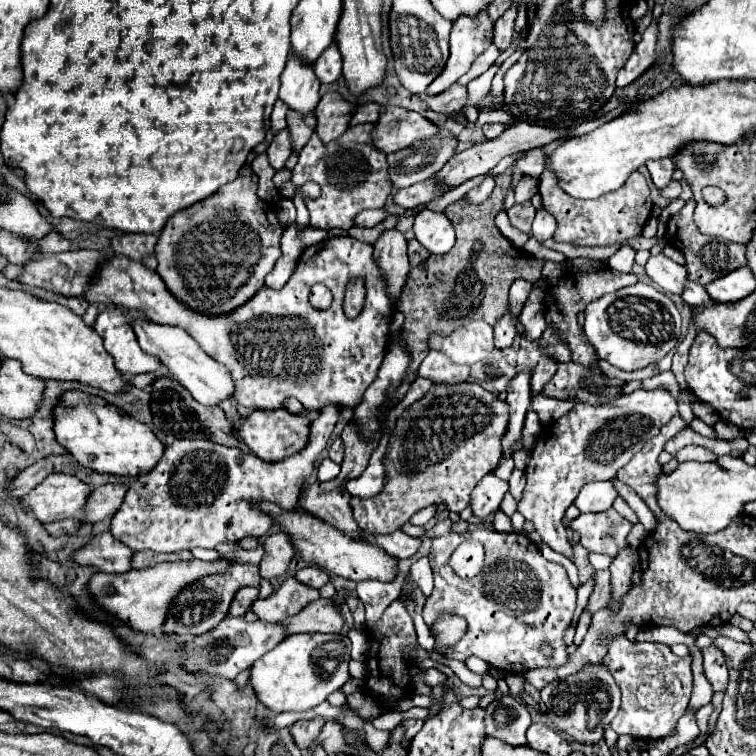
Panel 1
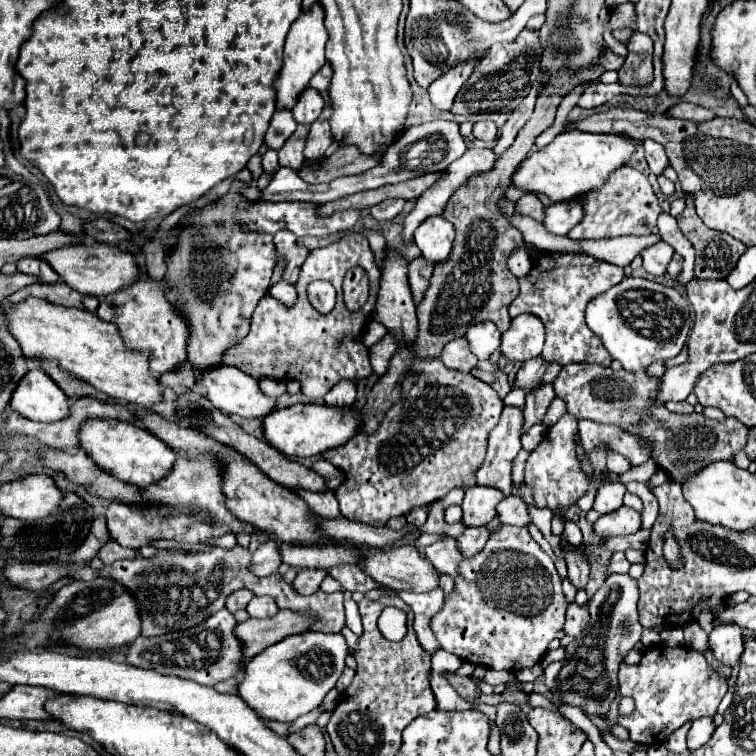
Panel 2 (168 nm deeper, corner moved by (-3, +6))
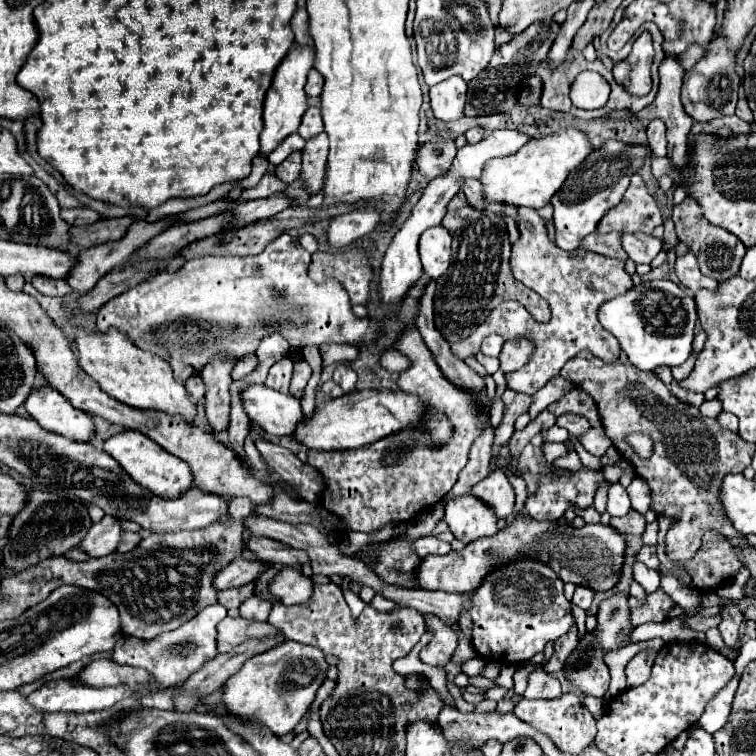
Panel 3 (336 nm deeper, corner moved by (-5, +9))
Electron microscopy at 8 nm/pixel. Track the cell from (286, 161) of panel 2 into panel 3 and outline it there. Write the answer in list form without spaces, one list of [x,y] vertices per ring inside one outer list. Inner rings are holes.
[[[293,152],[281,166],[275,168],[275,176],[285,184],[291,184],[299,178],[301,172],[301,152]]]

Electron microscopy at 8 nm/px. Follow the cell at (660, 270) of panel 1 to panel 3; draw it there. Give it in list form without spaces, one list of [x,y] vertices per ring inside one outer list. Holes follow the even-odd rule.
[[[621,234],[621,246],[637,264],[651,264],[661,252],[663,242],[651,234]]]

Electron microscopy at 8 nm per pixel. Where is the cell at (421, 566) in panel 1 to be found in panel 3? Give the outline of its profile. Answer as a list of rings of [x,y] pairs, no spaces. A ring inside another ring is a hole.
[[[425,614],[425,620],[427,620],[427,628],[433,632],[433,640],[421,650],[421,662],[437,666],[437,668],[443,668],[453,656],[457,636],[439,618],[435,618],[431,614]]]

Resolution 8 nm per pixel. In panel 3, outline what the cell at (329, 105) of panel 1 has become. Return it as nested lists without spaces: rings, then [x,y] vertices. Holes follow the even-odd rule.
[[[319,134],[311,140],[307,140],[303,148],[303,170],[301,180],[303,188],[309,194],[317,194],[323,188],[325,178],[325,166],[327,166],[327,134]]]

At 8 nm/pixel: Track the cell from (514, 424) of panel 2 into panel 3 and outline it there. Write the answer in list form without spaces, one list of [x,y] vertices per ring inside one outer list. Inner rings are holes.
[[[501,468],[493,470],[487,478],[475,484],[471,494],[481,498],[481,502],[485,502],[495,512],[497,518],[507,518],[509,514],[513,514],[515,492]]]

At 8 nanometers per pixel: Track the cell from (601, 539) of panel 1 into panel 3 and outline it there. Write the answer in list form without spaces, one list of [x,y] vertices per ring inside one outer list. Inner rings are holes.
[[[631,510],[627,516],[623,518],[611,518],[611,526],[621,532],[621,534],[633,534],[633,536],[641,536],[645,532],[645,518]]]

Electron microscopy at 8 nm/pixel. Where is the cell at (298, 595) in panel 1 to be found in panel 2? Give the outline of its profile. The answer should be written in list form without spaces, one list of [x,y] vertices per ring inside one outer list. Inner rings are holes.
[[[253,597],[247,605],[247,613],[251,617],[273,617],[277,613],[277,605],[271,597]]]

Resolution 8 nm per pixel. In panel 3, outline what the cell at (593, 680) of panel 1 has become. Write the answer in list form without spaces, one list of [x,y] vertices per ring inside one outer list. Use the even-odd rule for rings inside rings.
[[[613,594],[611,598],[603,600],[601,602],[601,608],[599,608],[599,614],[597,614],[597,630],[593,634],[585,634],[583,640],[579,642],[577,650],[573,652],[573,656],[569,660],[579,660],[577,664],[577,670],[571,670],[569,672],[569,678],[571,682],[587,696],[595,696],[595,698],[603,698],[607,688],[609,688],[609,670],[603,662],[603,652],[605,650],[617,650],[621,646],[625,646],[625,642],[629,640],[631,636],[631,624],[629,624],[629,608],[627,608],[627,596],[625,594]]]

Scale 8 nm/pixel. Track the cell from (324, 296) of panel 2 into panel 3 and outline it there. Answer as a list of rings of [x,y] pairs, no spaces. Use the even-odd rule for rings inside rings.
[[[289,234],[277,236],[277,238],[275,238],[273,242],[269,242],[269,244],[265,246],[265,250],[263,250],[261,254],[257,254],[257,256],[205,256],[205,258],[193,258],[193,260],[185,262],[177,272],[161,272],[161,274],[153,276],[149,282],[141,282],[141,284],[137,284],[135,288],[127,290],[125,294],[121,294],[121,296],[109,300],[109,302],[97,312],[97,330],[99,330],[99,332],[107,332],[109,328],[121,330],[137,348],[141,348],[141,350],[145,350],[145,352],[153,352],[153,354],[157,354],[159,358],[163,358],[165,362],[169,362],[171,368],[173,368],[173,374],[175,374],[175,378],[177,378],[179,382],[185,382],[185,380],[191,378],[191,376],[199,376],[201,370],[203,370],[203,366],[205,366],[209,360],[213,360],[213,356],[223,356],[223,358],[229,358],[229,360],[241,360],[241,358],[245,358],[245,356],[255,354],[255,350],[257,350],[261,338],[265,336],[265,328],[269,328],[269,326],[279,326],[279,330],[281,330],[281,334],[287,338],[289,346],[301,346],[301,348],[305,348],[305,346],[319,346],[319,344],[323,344],[323,342],[335,342],[335,344],[351,344],[351,346],[359,346],[359,348],[361,348],[361,346],[373,344],[373,342],[377,340],[379,332],[381,332],[381,324],[375,322],[375,320],[369,318],[369,316],[367,316],[367,318],[357,318],[357,316],[353,314],[353,310],[351,310],[349,294],[345,292],[345,288],[343,288],[337,280],[327,278],[323,284],[315,284],[315,282],[309,278],[309,274],[307,274],[309,262],[311,262],[311,254],[299,244],[297,238],[293,238],[293,236],[289,236]]]

